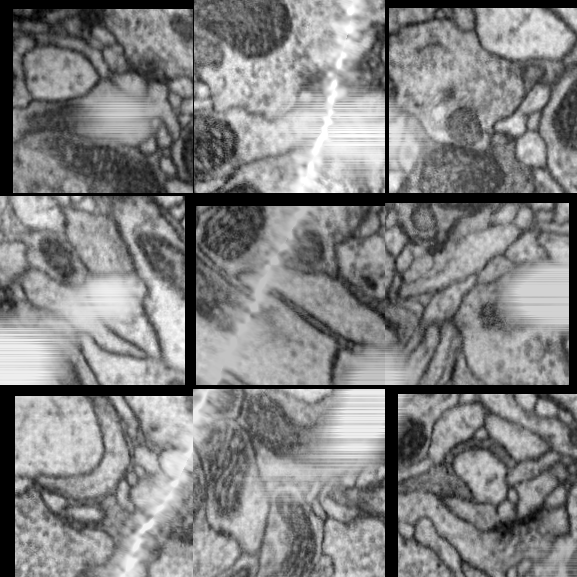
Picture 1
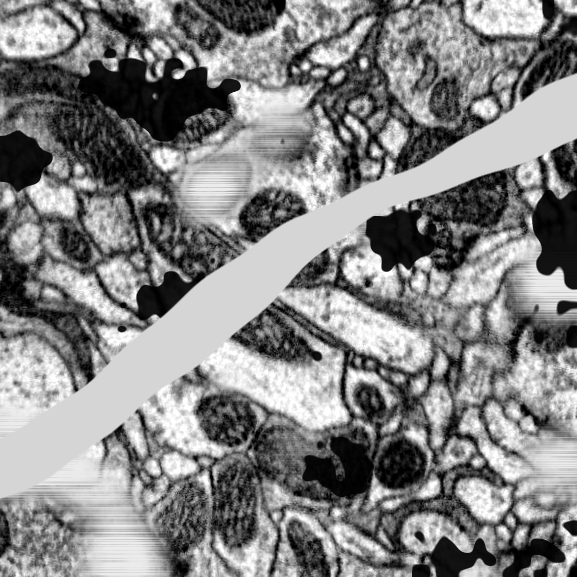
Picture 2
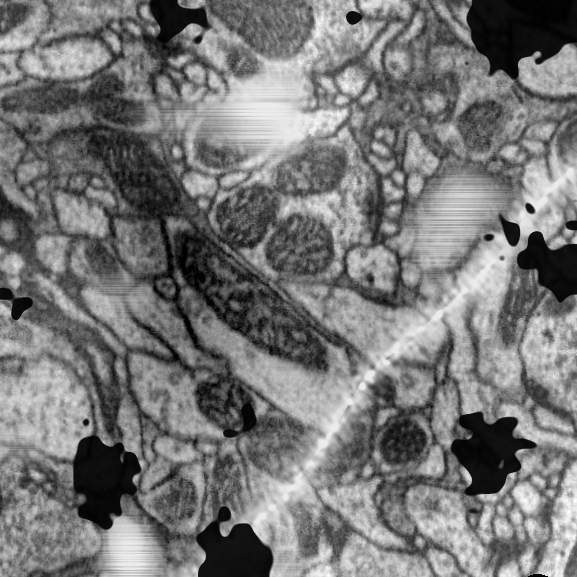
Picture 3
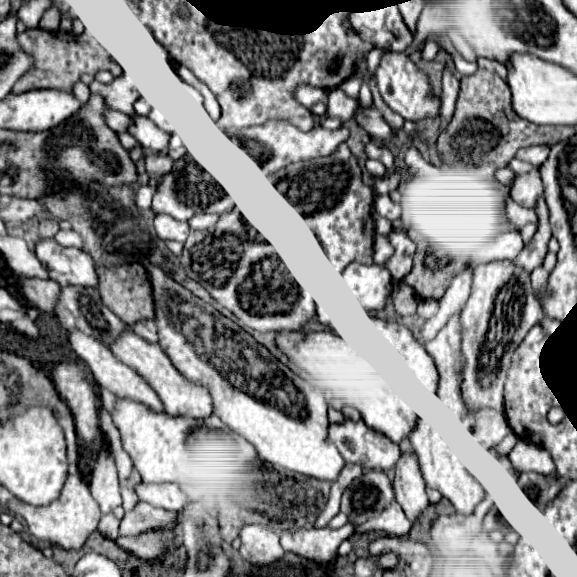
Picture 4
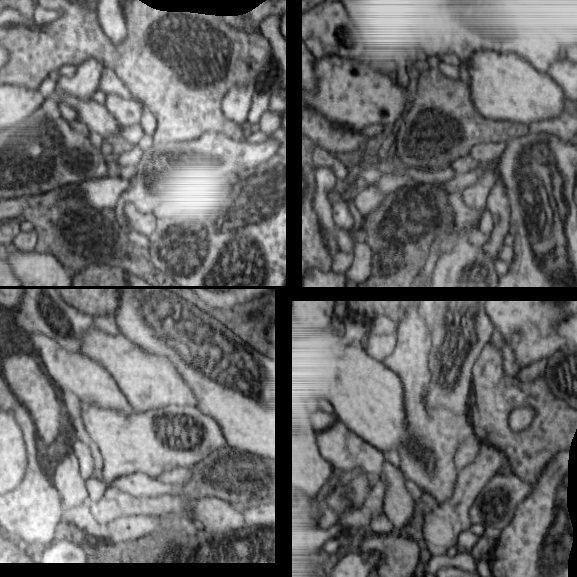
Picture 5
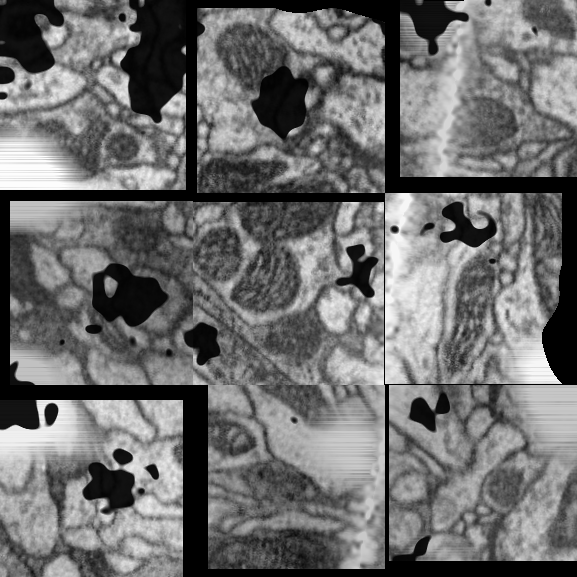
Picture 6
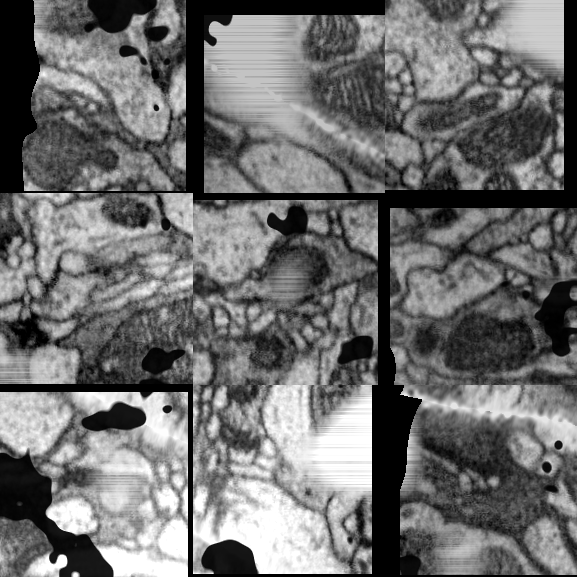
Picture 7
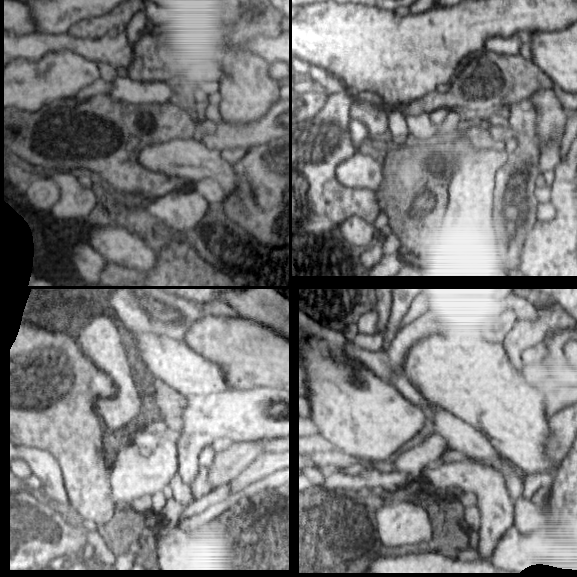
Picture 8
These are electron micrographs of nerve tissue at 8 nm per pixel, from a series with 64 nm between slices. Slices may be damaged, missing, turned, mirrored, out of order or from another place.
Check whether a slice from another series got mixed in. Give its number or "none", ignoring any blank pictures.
none

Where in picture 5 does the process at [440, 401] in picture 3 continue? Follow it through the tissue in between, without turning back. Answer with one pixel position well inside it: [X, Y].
[399, 505]

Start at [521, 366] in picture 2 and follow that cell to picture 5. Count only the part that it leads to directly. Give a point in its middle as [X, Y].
[556, 427]

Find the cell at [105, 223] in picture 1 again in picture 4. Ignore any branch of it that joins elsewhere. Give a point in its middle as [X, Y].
[127, 292]

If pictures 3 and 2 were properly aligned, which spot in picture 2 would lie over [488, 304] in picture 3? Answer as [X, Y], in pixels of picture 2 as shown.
[483, 328]

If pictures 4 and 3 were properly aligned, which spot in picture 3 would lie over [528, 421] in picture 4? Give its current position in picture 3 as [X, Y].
[549, 383]

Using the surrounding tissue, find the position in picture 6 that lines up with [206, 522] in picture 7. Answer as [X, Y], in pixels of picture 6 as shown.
[360, 392]

